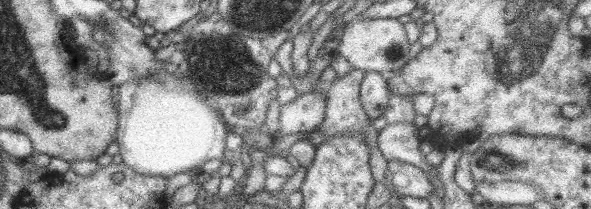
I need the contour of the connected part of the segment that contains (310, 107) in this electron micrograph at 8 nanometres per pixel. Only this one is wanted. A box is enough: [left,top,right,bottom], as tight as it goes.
[275,91,325,141]

